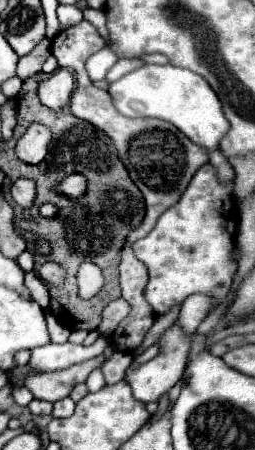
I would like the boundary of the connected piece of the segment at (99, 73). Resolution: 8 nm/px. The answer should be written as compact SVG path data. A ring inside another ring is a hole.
M105 46L101 52L95 52L93 56L89 56L87 58L87 72L89 72L89 78L95 82L95 80L103 80L105 78L105 74L107 74L107 70L117 62L119 58L115 56L115 52L109 48L109 46Z

